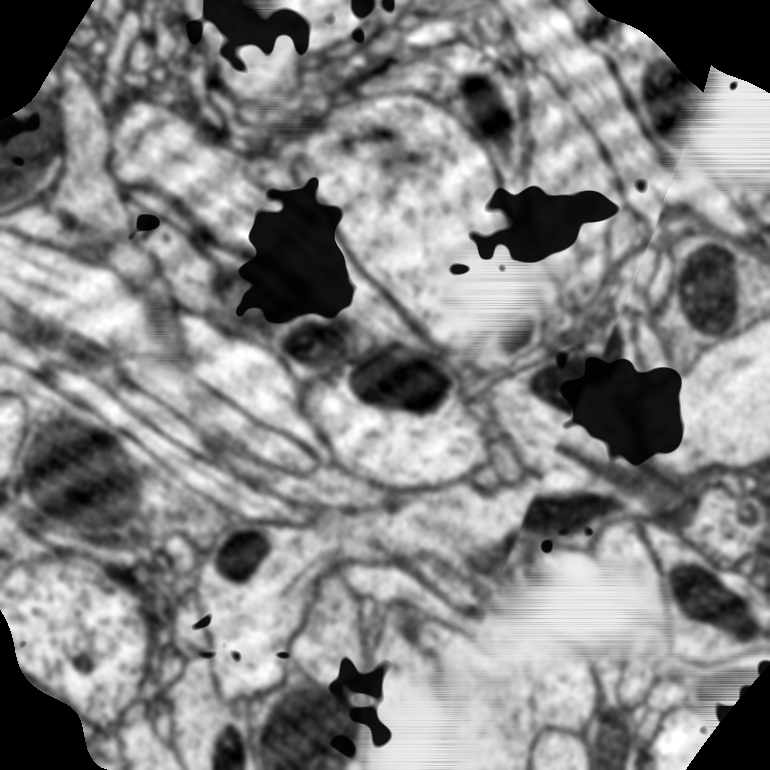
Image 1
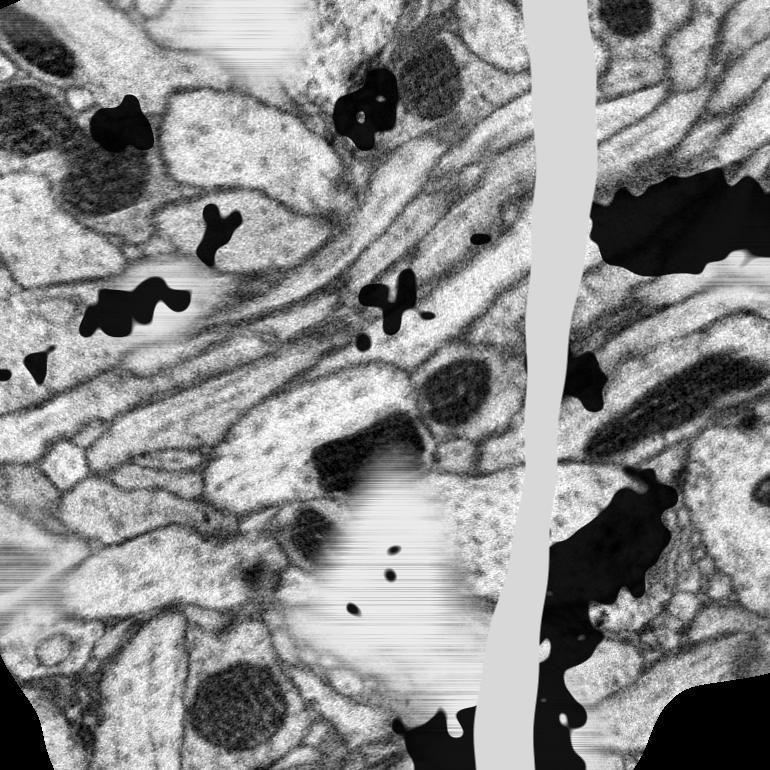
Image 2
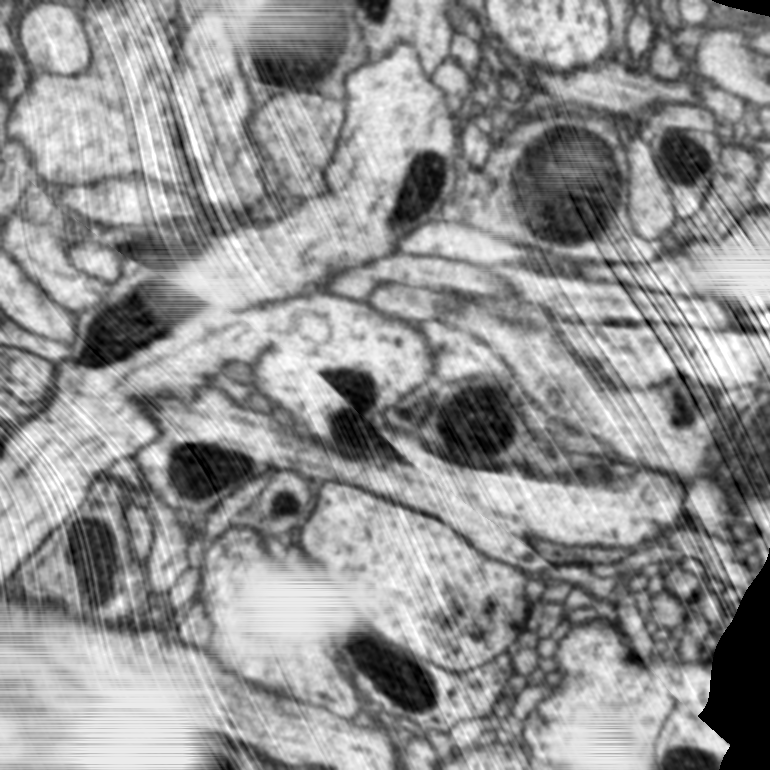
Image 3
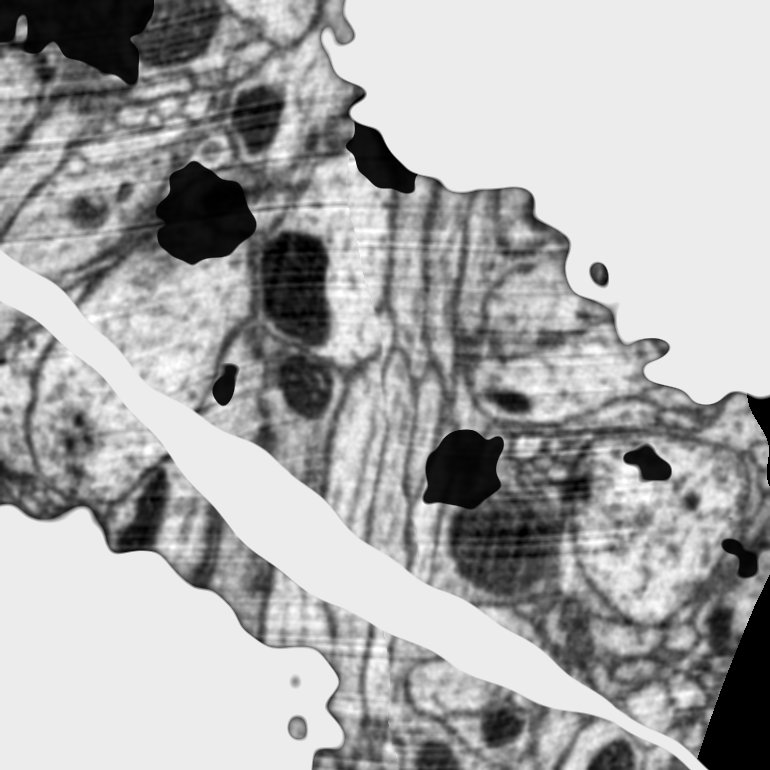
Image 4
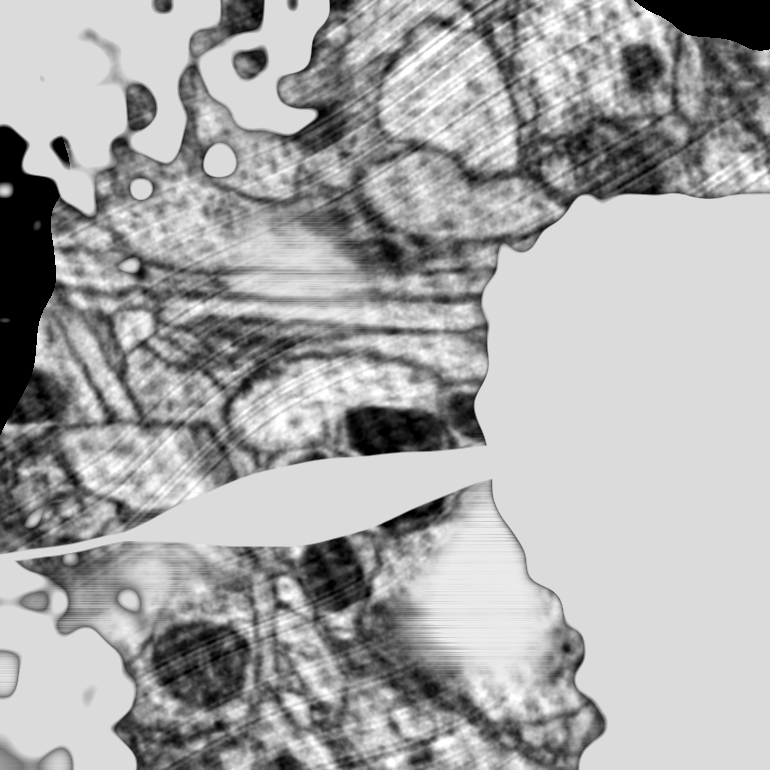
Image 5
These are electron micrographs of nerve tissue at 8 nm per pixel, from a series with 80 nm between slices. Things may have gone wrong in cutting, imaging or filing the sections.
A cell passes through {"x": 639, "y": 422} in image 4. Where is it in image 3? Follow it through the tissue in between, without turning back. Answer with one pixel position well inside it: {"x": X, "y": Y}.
{"x": 453, "y": 81}

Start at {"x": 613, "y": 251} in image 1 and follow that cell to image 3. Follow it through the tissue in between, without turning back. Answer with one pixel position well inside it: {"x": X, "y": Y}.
{"x": 192, "y": 626}

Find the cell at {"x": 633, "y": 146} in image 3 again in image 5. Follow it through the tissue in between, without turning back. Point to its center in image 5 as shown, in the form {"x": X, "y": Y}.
{"x": 736, "y": 176}

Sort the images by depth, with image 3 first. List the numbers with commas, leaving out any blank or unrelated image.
3, 1, 4, 2, 5

